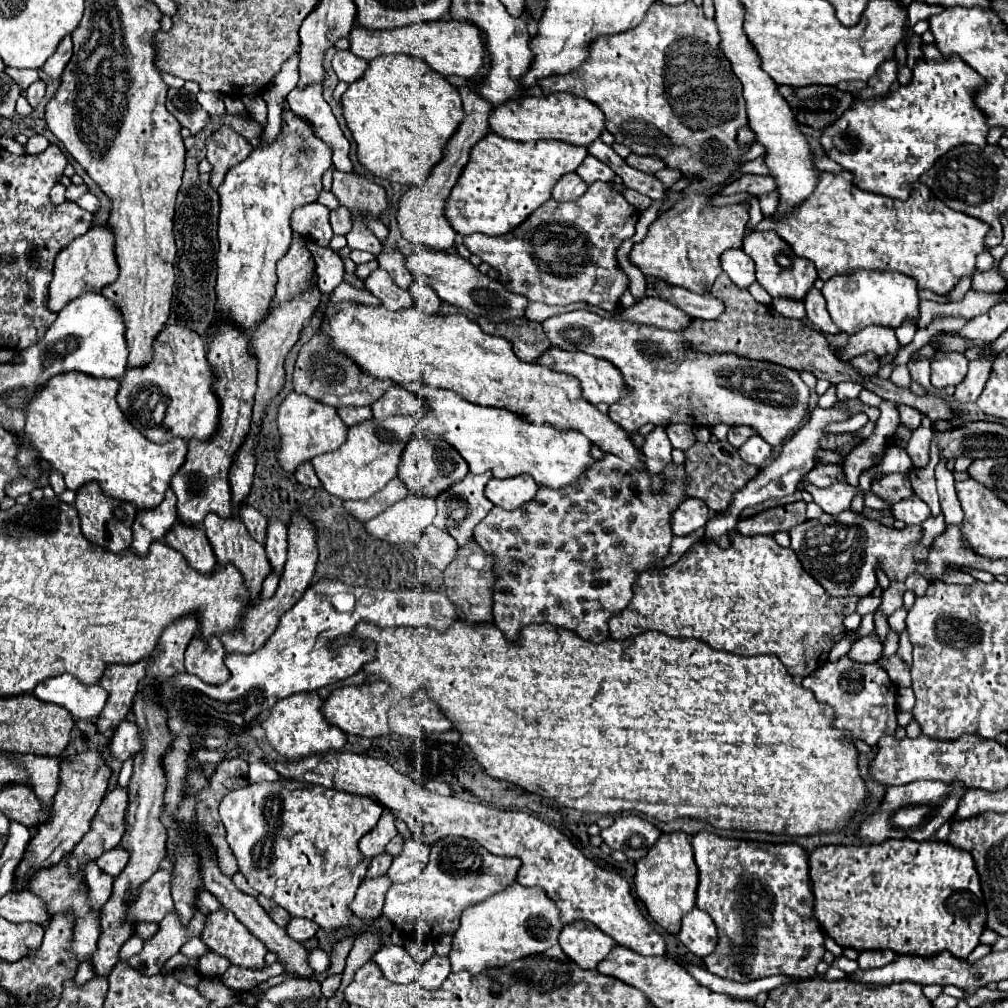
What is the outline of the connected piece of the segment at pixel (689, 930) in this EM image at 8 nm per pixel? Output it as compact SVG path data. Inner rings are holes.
M693 909L683 917L679 941L699 957L707 957L717 947L717 927L707 913L701 909Z

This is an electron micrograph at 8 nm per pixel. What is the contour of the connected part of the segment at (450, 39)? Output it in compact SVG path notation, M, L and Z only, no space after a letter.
M439 19L439 21L429 21L429 23L415 23L407 27L397 27L389 31L369 31L363 27L353 27L349 33L351 41L351 51L367 61L379 57L379 55L389 55L389 53L409 53L425 63L429 63L437 73L449 77L465 77L465 79L475 79L479 71L485 65L485 41L477 25L465 23L465 21L453 21L453 19Z

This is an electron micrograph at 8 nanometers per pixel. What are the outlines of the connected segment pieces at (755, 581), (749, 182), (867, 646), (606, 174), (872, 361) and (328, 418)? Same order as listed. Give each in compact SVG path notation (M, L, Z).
M733 531L727 549L719 547L715 541L699 541L683 553L677 563L641 573L633 585L631 603L609 619L609 631L613 639L635 637L643 631L661 631L671 637L693 637L715 649L743 657L771 653L779 657L793 677L807 677L827 661L831 647L843 639L843 619L855 611L857 601L859 597L827 597L823 587L801 569L791 547L777 545L769 535L743 537Z
M743 175L741 179L737 179L735 183L727 185L723 189L723 195L733 195L733 193L753 193L753 195L765 195L765 193L771 193L775 191L777 185L775 185L775 179L769 177L769 175Z
M875 633L855 641L851 645L851 651L847 653L847 657L851 657L853 661L859 661L859 663L875 663L879 657L881 657L881 651L883 651L883 643L879 641L879 637Z
M587 155L587 157L585 157L585 161L583 161L583 163L579 165L579 169L577 169L577 175L579 175L587 185L593 183L593 181L613 181L613 177L615 177L613 169L611 169L607 163L595 159L593 155Z
M861 353L861 355L853 357L853 359L849 359L847 363L849 363L855 371L859 371L861 375L875 375L875 373L879 371L879 367L881 367L879 357L877 357L875 353Z
M291 391L283 399L283 403L279 407L277 425L279 425L279 433L283 437L283 445L279 451L279 463L287 471L295 471L297 465L301 465L303 461L309 461L321 453L339 449L347 441L347 431L349 431L349 427L339 417L337 407L325 405L325 403L311 399L305 393L297 393L297 391Z

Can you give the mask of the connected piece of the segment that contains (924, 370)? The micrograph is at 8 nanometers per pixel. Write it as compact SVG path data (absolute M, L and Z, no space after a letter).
M921 357L917 361L911 361L909 363L909 371L911 371L911 379L917 381L921 387L925 387L927 393L933 391L933 385L931 385L931 365L929 365L929 359L927 357Z

